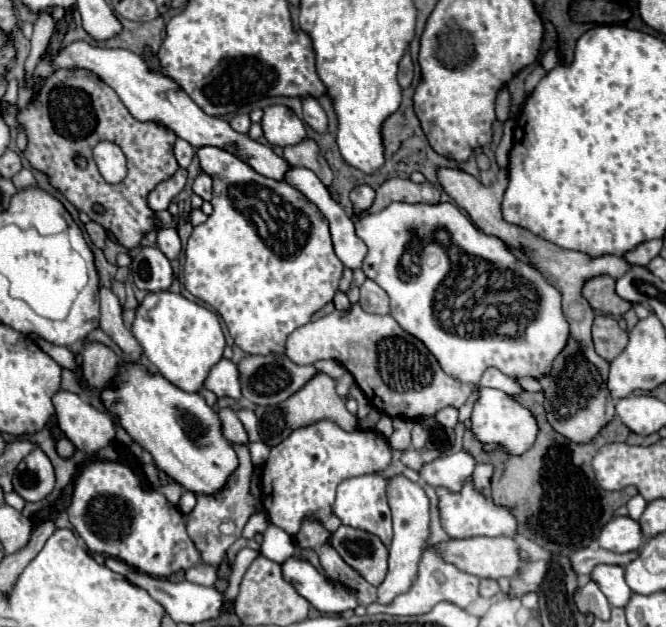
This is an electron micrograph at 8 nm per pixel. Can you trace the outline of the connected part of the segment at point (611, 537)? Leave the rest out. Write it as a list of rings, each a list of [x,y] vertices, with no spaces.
[[[629,516],[613,518],[601,530],[599,544],[601,544],[601,548],[617,552],[617,554],[639,550],[643,544],[643,532],[639,528],[639,522]]]

